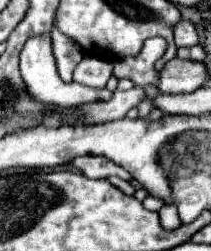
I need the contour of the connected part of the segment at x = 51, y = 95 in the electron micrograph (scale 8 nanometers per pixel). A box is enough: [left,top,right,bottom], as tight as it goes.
[20,33,112,107]

